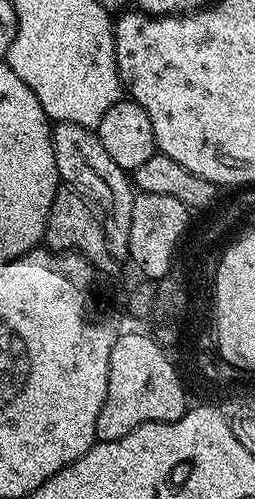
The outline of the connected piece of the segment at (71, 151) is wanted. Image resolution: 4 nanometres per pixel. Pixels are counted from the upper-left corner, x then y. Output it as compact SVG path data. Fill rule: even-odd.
M58 122L53 125L50 137L54 147L59 181L65 182L79 196L84 198L86 205L93 210L98 221L102 224L104 234L110 243L111 252L114 253L115 257L125 257L130 250L129 234L132 230L132 208L136 195L136 189L131 177L123 168L116 166L116 162L112 162L112 158L108 155L108 150L104 150L104 146L100 143L97 131L85 128L79 124L63 124Z

